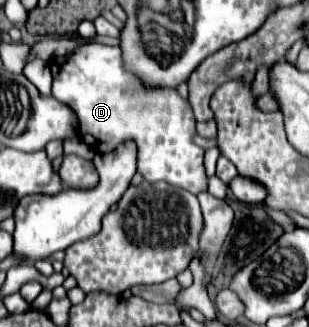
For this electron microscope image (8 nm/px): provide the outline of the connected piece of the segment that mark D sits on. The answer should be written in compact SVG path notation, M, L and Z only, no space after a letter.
M89 43L77 47L73 53L67 55L65 63L57 67L53 73L53 97L69 105L77 119L79 119L79 135L81 139L95 149L97 153L109 153L119 143L133 139L139 149L137 171L151 183L167 181L191 193L201 193L207 189L207 175L203 171L203 149L193 143L195 131L195 117L191 105L177 95L175 89L147 89L137 81L135 75L127 73L121 63L121 49L109 47L101 43Z

